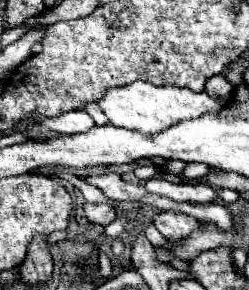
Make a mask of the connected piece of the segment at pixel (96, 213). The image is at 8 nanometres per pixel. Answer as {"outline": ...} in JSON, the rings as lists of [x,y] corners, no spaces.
{"outline":[[[85,202],[84,212],[87,219],[94,224],[103,227],[110,224],[116,218],[116,211],[107,204],[92,204]]]}

